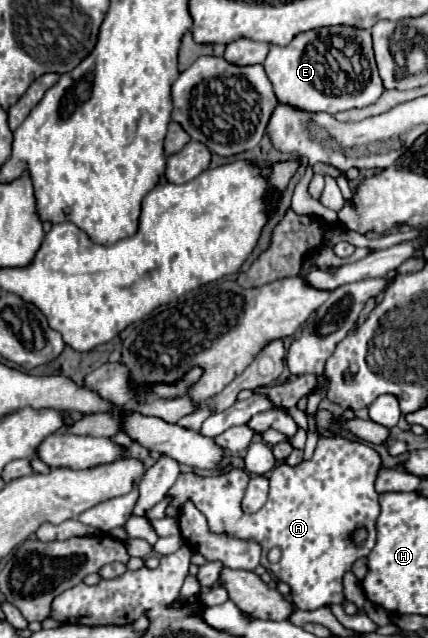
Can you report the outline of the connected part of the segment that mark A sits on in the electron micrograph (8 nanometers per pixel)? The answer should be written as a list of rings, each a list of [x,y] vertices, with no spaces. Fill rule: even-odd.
[[[334,433],[330,437],[320,437],[318,439],[314,457],[310,461],[302,461],[294,467],[286,465],[286,463],[278,463],[272,469],[272,475],[270,475],[268,501],[262,509],[258,509],[252,515],[246,515],[240,509],[240,501],[244,497],[244,491],[246,491],[248,479],[250,479],[244,469],[234,469],[226,475],[212,475],[212,477],[198,477],[194,473],[182,473],[168,493],[174,497],[172,505],[176,509],[180,509],[186,499],[192,499],[196,503],[196,507],[206,515],[208,525],[214,533],[224,531],[232,537],[258,541],[262,545],[260,563],[272,575],[276,575],[276,579],[286,581],[290,585],[290,589],[292,589],[290,597],[292,597],[294,605],[298,609],[318,609],[318,607],[324,607],[324,605],[344,601],[342,575],[346,571],[350,571],[350,567],[356,559],[366,557],[372,551],[372,547],[376,545],[376,519],[380,515],[380,503],[378,503],[380,495],[376,493],[374,483],[376,483],[376,475],[378,475],[380,469],[382,469],[380,453],[374,451],[368,443],[348,439],[348,437],[342,437],[342,435]],[[360,525],[364,525],[368,529],[368,539],[364,541],[362,547],[356,547],[348,539],[348,535],[350,535],[350,531],[354,531]],[[274,547],[280,549],[280,559],[276,563],[270,563],[268,553]]]

